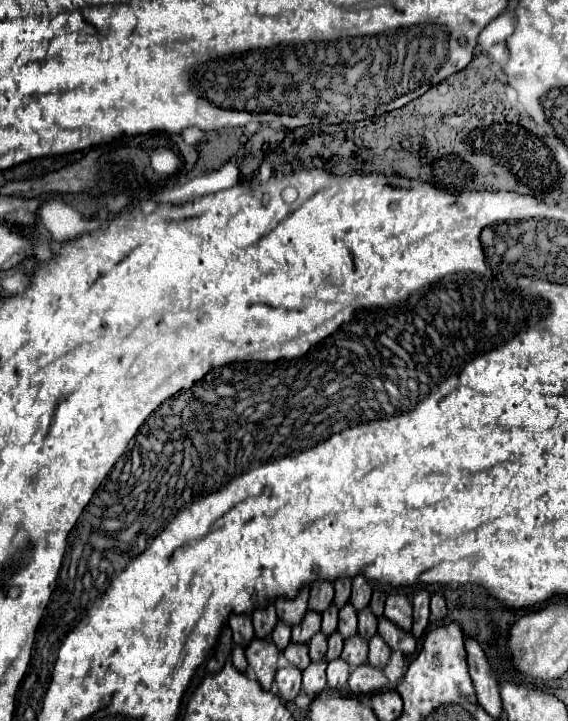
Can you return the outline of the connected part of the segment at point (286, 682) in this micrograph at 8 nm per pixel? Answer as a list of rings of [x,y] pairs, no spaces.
[[[283,667],[277,671],[277,677],[275,677],[277,685],[279,685],[279,693],[285,697],[285,699],[295,699],[297,693],[301,691],[301,671],[297,667]]]

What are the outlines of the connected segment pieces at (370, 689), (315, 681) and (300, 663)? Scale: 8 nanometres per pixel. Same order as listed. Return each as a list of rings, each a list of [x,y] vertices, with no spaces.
[[[363,663],[359,667],[355,667],[349,675],[349,691],[353,695],[359,693],[377,693],[383,691],[387,687],[387,677],[383,671],[379,671],[377,667],[371,667],[369,663]]]
[[[321,659],[321,663],[311,661],[311,665],[303,671],[303,691],[309,697],[315,697],[319,691],[323,691],[327,687],[325,667],[327,667],[327,659]]]
[[[289,643],[289,645],[285,647],[283,655],[287,657],[289,663],[297,665],[299,669],[305,669],[305,667],[309,665],[309,661],[311,661],[311,659],[309,659],[309,649],[307,649],[305,643]]]

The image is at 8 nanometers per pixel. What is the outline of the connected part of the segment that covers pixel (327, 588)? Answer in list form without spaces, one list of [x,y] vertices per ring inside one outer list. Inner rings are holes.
[[[319,581],[319,583],[311,583],[311,597],[309,597],[309,609],[323,613],[329,603],[333,601],[333,583],[331,581]],[[313,597],[315,597],[315,605],[313,605]]]

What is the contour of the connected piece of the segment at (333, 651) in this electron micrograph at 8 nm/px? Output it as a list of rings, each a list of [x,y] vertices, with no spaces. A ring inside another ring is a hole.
[[[339,631],[331,633],[329,635],[329,651],[327,651],[327,659],[337,659],[341,655],[341,649],[343,649],[343,637],[339,635]]]

